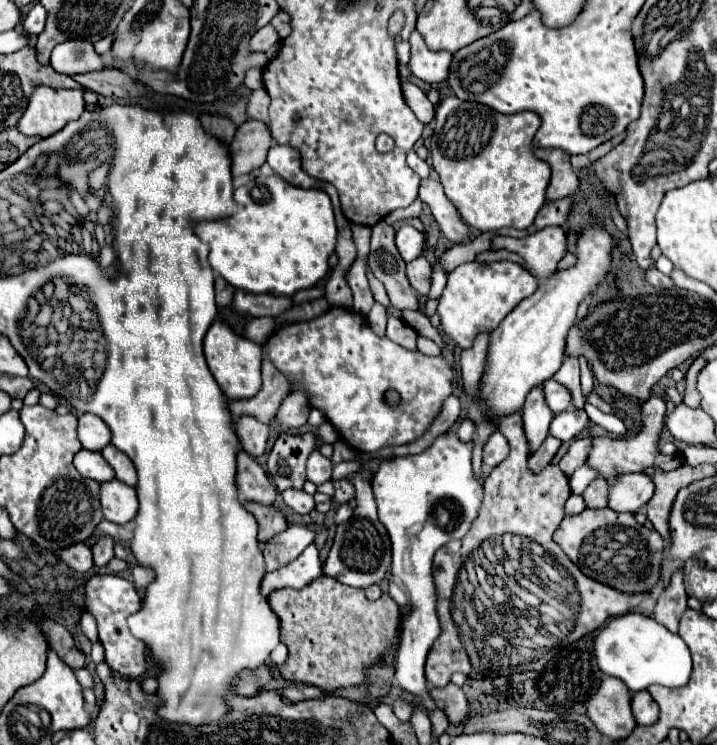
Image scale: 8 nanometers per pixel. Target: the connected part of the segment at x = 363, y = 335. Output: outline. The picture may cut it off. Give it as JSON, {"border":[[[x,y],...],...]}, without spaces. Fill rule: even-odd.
{"border":[[[329,309],[317,319],[293,323],[275,331],[263,347],[267,349],[273,365],[291,381],[291,387],[305,389],[309,393],[309,405],[325,413],[341,439],[345,439],[353,449],[373,453],[383,447],[411,443],[423,435],[429,423],[437,417],[443,401],[451,395],[453,371],[443,357],[427,357],[419,351],[409,351],[387,337],[377,337],[365,323],[365,317],[355,311]],[[387,389],[399,391],[401,403],[397,407],[389,407],[383,401]]]}

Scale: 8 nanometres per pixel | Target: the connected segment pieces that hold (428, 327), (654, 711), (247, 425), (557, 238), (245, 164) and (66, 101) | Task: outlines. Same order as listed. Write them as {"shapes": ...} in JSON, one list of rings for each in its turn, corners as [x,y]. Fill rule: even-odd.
{"shapes":[[[[402,310],[403,320],[413,327],[421,336],[434,341],[441,349],[444,348],[444,341],[437,328],[433,327],[429,318],[420,310]]],[[[649,691],[635,693],[633,701],[631,701],[631,707],[633,707],[633,715],[635,715],[637,725],[653,725],[653,723],[657,723],[659,707],[653,701],[653,697],[649,695]]],[[[241,415],[241,419],[237,419],[235,429],[237,429],[237,437],[241,441],[241,447],[249,455],[259,457],[261,453],[265,453],[267,437],[269,437],[269,427],[267,425],[253,419],[251,415]]],[[[545,227],[523,239],[497,235],[491,239],[491,249],[517,253],[533,277],[547,279],[557,271],[557,263],[565,253],[565,231],[561,227]]],[[[247,119],[235,133],[229,145],[231,173],[233,177],[249,175],[253,169],[265,163],[267,151],[271,147],[271,131],[263,121]]],[[[37,87],[23,117],[17,123],[17,129],[23,135],[49,137],[69,121],[75,121],[85,111],[83,91],[81,89],[51,89]]]]}

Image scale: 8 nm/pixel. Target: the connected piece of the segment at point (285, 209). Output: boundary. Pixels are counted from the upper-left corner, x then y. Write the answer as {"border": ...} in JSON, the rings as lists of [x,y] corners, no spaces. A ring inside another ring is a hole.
{"border":[[[273,174],[237,187],[233,197],[235,203],[245,203],[238,205],[237,214],[195,227],[197,237],[211,247],[209,263],[213,271],[225,281],[249,293],[291,297],[295,291],[317,285],[327,275],[329,255],[337,245],[337,225],[331,199],[323,189],[293,187]],[[241,209],[245,209],[242,219]]]}

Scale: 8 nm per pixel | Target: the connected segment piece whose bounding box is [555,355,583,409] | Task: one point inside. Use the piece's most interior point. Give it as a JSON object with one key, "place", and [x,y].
{"place":[569,373]}

